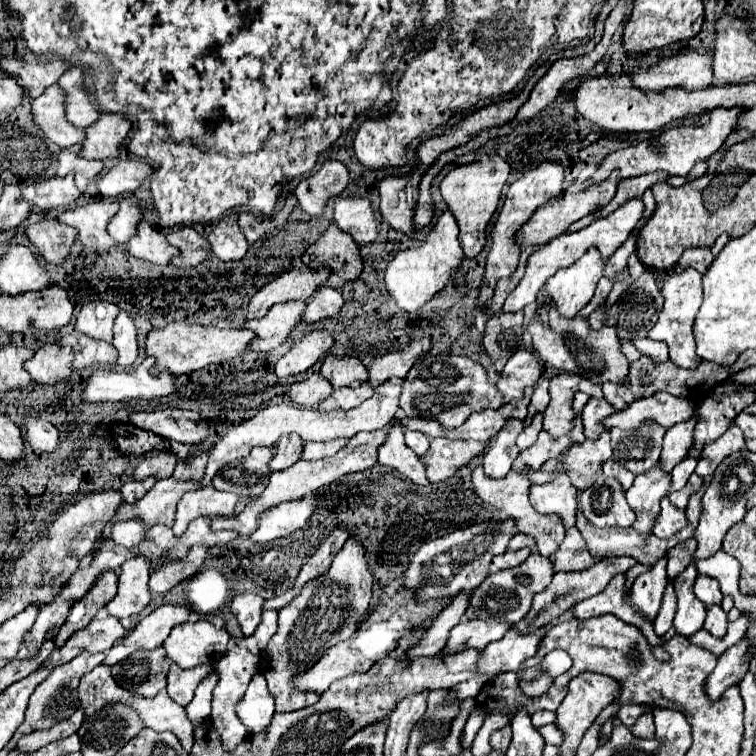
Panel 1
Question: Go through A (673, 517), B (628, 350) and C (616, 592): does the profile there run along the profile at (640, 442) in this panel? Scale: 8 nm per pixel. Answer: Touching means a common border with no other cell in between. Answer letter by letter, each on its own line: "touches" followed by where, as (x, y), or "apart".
A: apart
B: apart
C: apart

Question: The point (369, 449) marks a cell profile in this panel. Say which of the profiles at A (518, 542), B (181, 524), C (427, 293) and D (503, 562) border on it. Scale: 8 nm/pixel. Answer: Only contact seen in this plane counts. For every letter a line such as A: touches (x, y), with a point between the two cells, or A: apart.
A: apart
B: touches (221, 516)
C: apart
D: apart

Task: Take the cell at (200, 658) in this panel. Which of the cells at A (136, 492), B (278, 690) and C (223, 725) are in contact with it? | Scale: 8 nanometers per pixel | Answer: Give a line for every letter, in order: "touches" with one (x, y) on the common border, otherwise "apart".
A: apart
B: apart
C: touches (225, 652)

